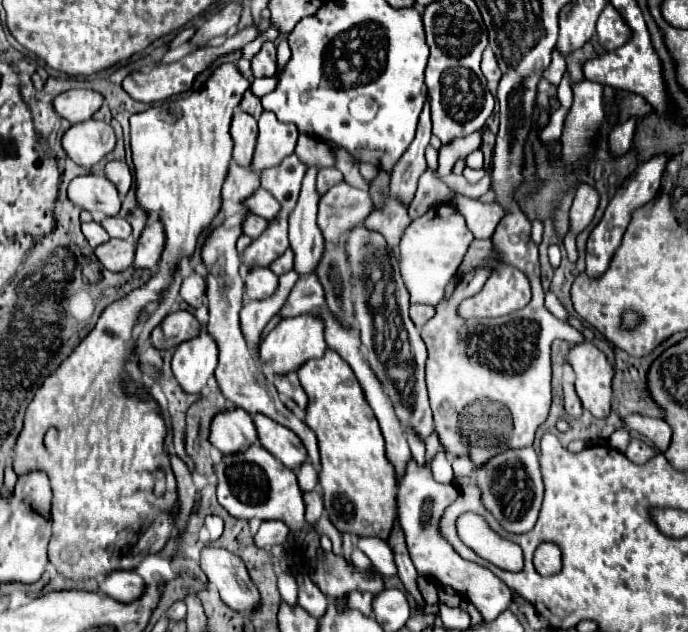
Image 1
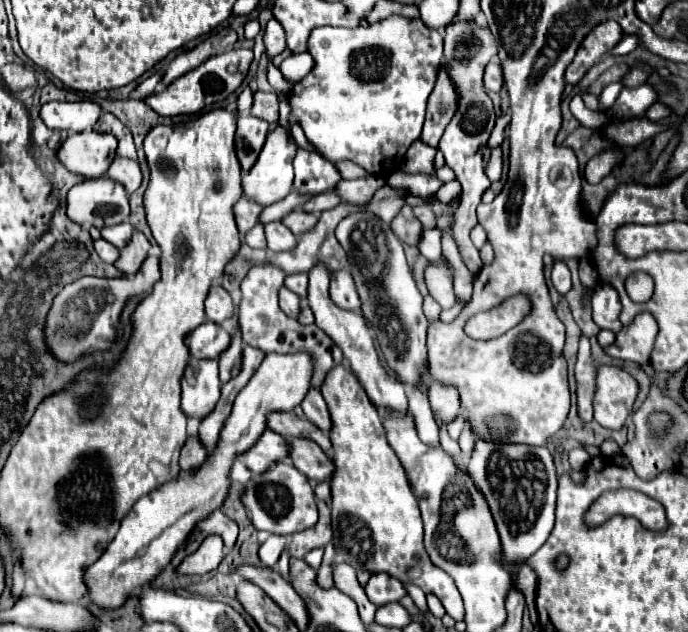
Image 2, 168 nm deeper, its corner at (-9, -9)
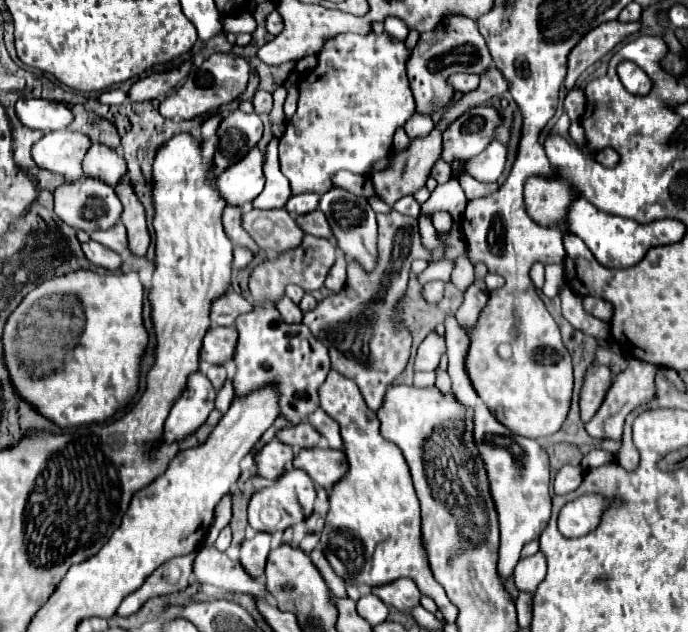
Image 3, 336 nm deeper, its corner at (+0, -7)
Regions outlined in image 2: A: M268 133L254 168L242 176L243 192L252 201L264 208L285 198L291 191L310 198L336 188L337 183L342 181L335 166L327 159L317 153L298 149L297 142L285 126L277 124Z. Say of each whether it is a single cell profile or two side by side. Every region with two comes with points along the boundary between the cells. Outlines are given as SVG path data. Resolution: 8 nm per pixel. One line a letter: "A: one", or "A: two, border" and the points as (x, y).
A: two, border (298, 149), (292, 160), (292, 190)

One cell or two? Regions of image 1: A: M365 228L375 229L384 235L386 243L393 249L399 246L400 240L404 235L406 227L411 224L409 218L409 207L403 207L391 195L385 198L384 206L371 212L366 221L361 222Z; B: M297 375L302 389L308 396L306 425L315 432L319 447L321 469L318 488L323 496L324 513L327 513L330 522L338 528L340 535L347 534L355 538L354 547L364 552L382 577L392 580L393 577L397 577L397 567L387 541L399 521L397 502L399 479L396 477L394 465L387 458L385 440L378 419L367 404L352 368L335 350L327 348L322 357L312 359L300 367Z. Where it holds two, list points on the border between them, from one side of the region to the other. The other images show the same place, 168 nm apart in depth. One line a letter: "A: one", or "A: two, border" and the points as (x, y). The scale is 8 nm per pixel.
A: one
B: two, border (355, 538), (374, 536), (386, 541)

